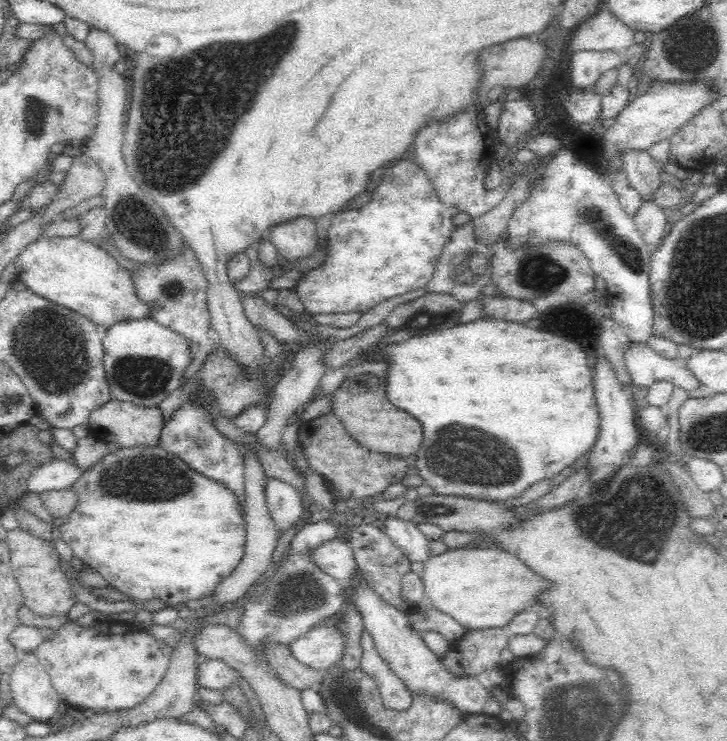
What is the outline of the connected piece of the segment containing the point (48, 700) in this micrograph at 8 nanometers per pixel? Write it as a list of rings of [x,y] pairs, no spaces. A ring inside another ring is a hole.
[[[35,653],[22,654],[10,679],[16,706],[39,722],[57,715],[60,699],[44,668]]]

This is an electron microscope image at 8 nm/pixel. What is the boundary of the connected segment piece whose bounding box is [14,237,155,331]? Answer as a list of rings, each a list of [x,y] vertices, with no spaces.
[[[81,237],[37,238],[17,256],[17,272],[14,279],[18,278],[38,294],[52,299],[52,302],[67,306],[70,310],[75,310],[78,314],[89,318],[103,331],[124,321],[152,319],[155,314],[155,306],[139,294],[134,273],[120,266],[118,260],[102,247],[94,245],[91,241],[85,241]]]

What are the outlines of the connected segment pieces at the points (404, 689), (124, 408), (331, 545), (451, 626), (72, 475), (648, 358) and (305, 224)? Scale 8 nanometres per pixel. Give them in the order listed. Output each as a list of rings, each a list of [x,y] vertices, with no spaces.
[[[366,630],[361,634],[361,646],[363,654],[358,668],[376,681],[385,707],[397,711],[411,709],[415,694],[382,661],[371,634]]]
[[[110,400],[106,405],[100,406],[92,412],[88,425],[98,434],[98,439],[107,444],[114,444],[118,449],[133,448],[136,446],[161,446],[162,435],[166,420],[158,407],[142,407],[127,401]]]
[[[345,538],[327,542],[314,557],[322,570],[335,576],[343,585],[346,585],[356,575],[355,554]]]
[[[430,611],[427,617],[412,615],[409,622],[422,633],[432,631],[434,628],[451,643],[463,639],[471,629],[460,624],[453,616],[440,611]]]
[[[58,459],[39,466],[30,475],[28,488],[39,496],[42,493],[70,489],[80,480],[82,473],[77,465]]]
[[[646,342],[632,343],[626,351],[625,362],[638,391],[644,392],[657,381],[671,381],[689,394],[693,390],[701,392],[704,389],[704,383],[696,377],[686,360],[662,358]]]
[[[300,219],[277,226],[271,230],[270,241],[286,262],[308,260],[318,248],[316,223]]]

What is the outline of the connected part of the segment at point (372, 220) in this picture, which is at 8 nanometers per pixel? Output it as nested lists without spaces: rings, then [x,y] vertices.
[[[399,159],[398,162],[388,166],[386,170],[384,169],[382,178],[384,178],[384,180],[382,180],[382,183],[378,186],[378,190],[374,192],[374,198],[370,200],[370,204],[362,206],[360,210],[350,210],[348,214],[340,213],[331,217],[332,224],[329,226],[330,232],[327,235],[327,257],[325,261],[317,269],[306,272],[303,279],[294,288],[300,302],[302,302],[302,306],[304,306],[305,311],[308,313],[334,314],[334,312],[346,313],[358,310],[369,310],[373,306],[385,303],[387,298],[422,288],[422,286],[427,286],[428,281],[435,273],[444,245],[450,240],[451,234],[456,229],[452,223],[453,210],[438,198],[430,180],[428,180],[427,176],[422,172],[422,169],[412,160]]]

